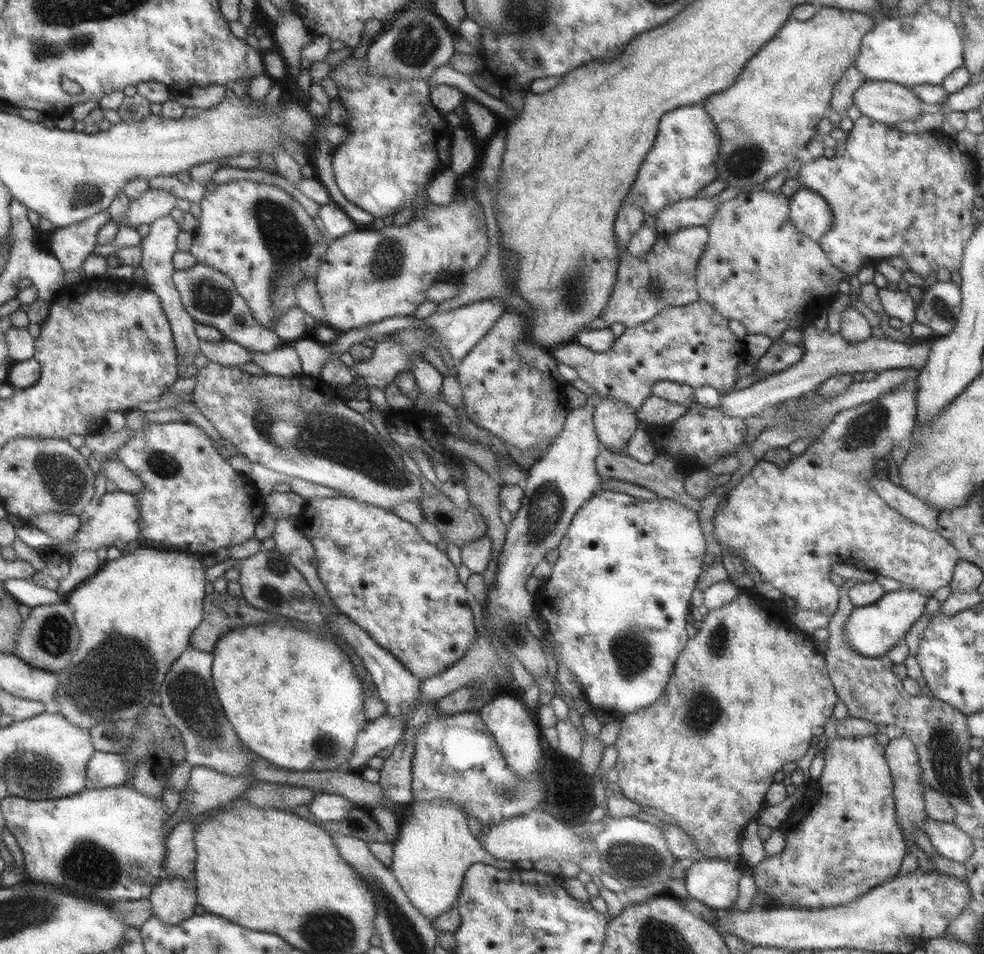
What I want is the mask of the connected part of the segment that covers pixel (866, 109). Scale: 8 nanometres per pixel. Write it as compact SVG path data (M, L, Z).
M866 81L854 93L854 105L862 115L888 127L920 118L922 102L910 87L891 81Z

